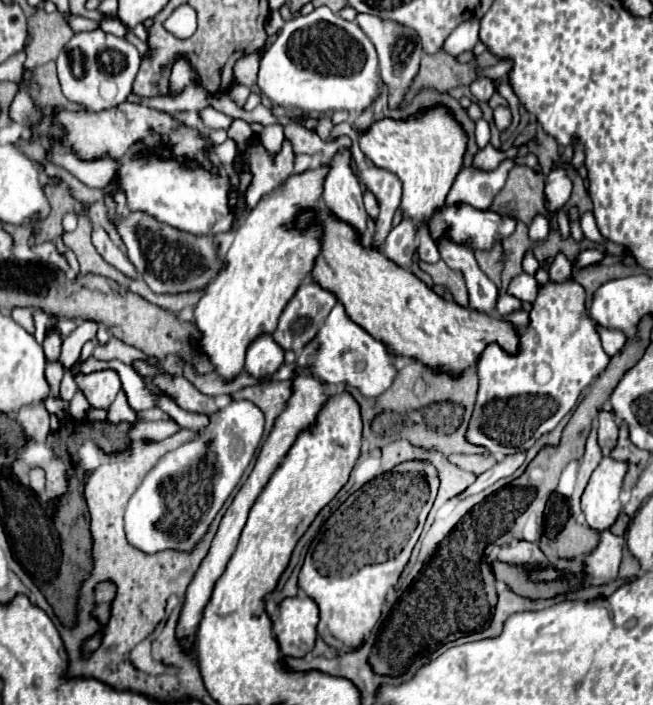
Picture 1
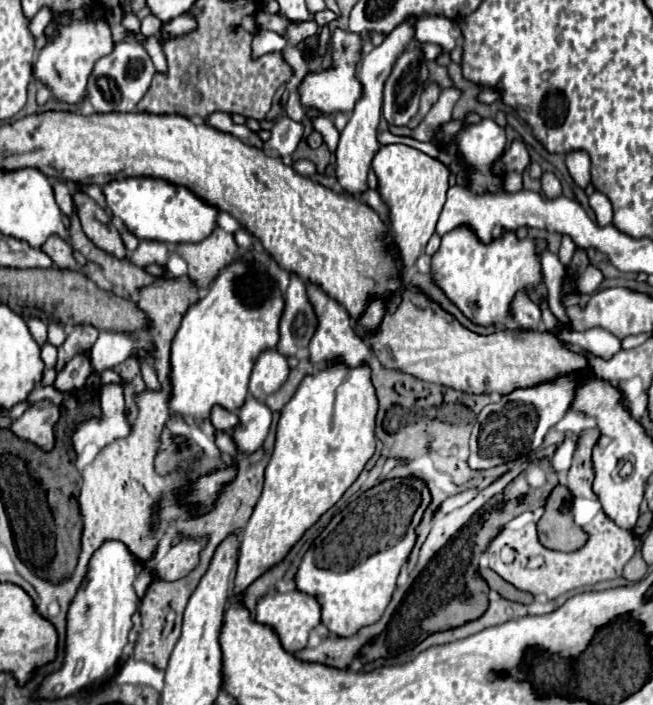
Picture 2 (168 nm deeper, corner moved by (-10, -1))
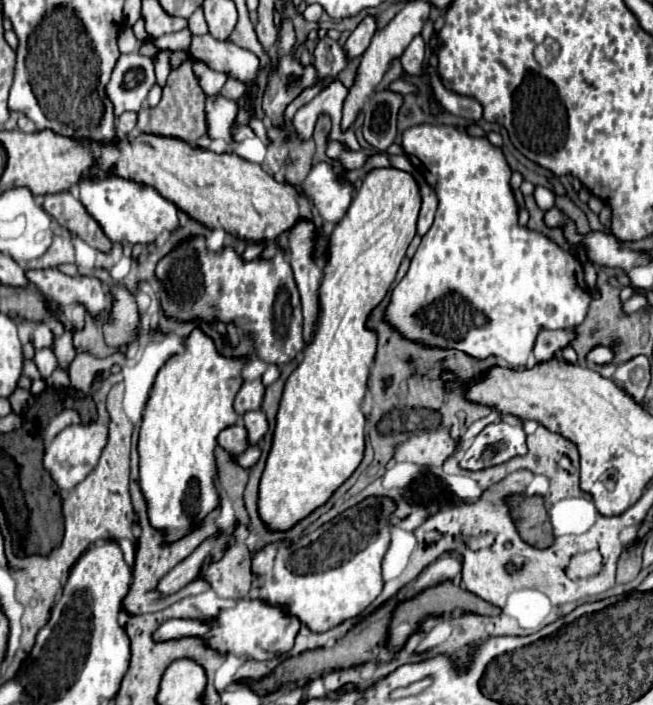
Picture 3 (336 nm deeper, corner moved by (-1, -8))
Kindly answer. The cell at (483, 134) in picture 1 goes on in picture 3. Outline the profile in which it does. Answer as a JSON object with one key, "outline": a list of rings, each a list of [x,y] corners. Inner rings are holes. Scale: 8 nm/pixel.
{"outline":[[[414,125],[410,129],[404,131],[402,135],[402,149],[406,153],[406,157],[420,167],[420,171],[424,171],[424,177],[428,181],[428,185],[434,189],[436,197],[438,197],[438,209],[434,215],[434,223],[428,229],[428,233],[422,237],[412,261],[410,261],[410,269],[404,275],[404,279],[390,291],[390,303],[386,307],[384,313],[384,321],[396,329],[402,337],[422,343],[426,347],[438,347],[438,349],[456,349],[462,351],[474,359],[488,359],[490,355],[504,359],[508,363],[508,367],[512,369],[522,369],[526,367],[528,355],[534,349],[536,337],[542,329],[572,329],[576,325],[580,325],[588,313],[590,307],[590,291],[588,285],[584,283],[584,273],[582,273],[582,263],[578,261],[578,257],[574,253],[570,253],[568,249],[558,247],[554,241],[550,241],[546,235],[532,231],[528,227],[520,227],[518,225],[518,205],[510,187],[510,167],[502,155],[500,149],[496,149],[486,137],[472,137],[464,131],[458,131],[452,125]]]}

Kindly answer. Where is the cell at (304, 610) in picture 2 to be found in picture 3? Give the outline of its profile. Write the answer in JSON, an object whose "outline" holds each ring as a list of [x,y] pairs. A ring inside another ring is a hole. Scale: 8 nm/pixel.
{"outline":[[[238,599],[234,607],[220,609],[220,613],[210,621],[170,619],[166,623],[160,623],[160,627],[152,633],[152,639],[160,643],[182,637],[200,637],[206,647],[218,653],[234,653],[236,657],[252,657],[256,661],[264,661],[266,655],[276,657],[290,651],[298,629],[300,629],[298,619],[286,615],[280,607],[270,607],[260,599]]]}

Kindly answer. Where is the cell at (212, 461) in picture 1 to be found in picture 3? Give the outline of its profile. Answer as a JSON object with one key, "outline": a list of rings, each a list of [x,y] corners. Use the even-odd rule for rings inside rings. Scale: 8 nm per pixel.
{"outline":[[[262,409],[258,411],[250,411],[244,415],[244,425],[248,429],[250,435],[250,445],[258,445],[258,441],[266,435],[268,431],[268,421],[266,421],[266,413]]]}

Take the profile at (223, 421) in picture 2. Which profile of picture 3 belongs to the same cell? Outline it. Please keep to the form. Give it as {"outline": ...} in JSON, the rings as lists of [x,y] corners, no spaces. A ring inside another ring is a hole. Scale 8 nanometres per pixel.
{"outline":[[[236,423],[234,427],[228,427],[218,435],[218,445],[224,447],[232,455],[240,455],[248,449],[248,433],[242,423]]]}

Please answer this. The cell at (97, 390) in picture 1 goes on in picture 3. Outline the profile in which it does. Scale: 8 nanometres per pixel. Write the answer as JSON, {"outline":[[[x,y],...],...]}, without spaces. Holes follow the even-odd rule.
{"outline":[[[90,423],[90,425],[72,425],[66,427],[62,433],[58,433],[52,441],[52,447],[48,445],[44,449],[44,467],[50,471],[52,479],[60,489],[72,489],[76,487],[86,475],[96,467],[102,447],[106,445],[106,425],[102,423]]]}

